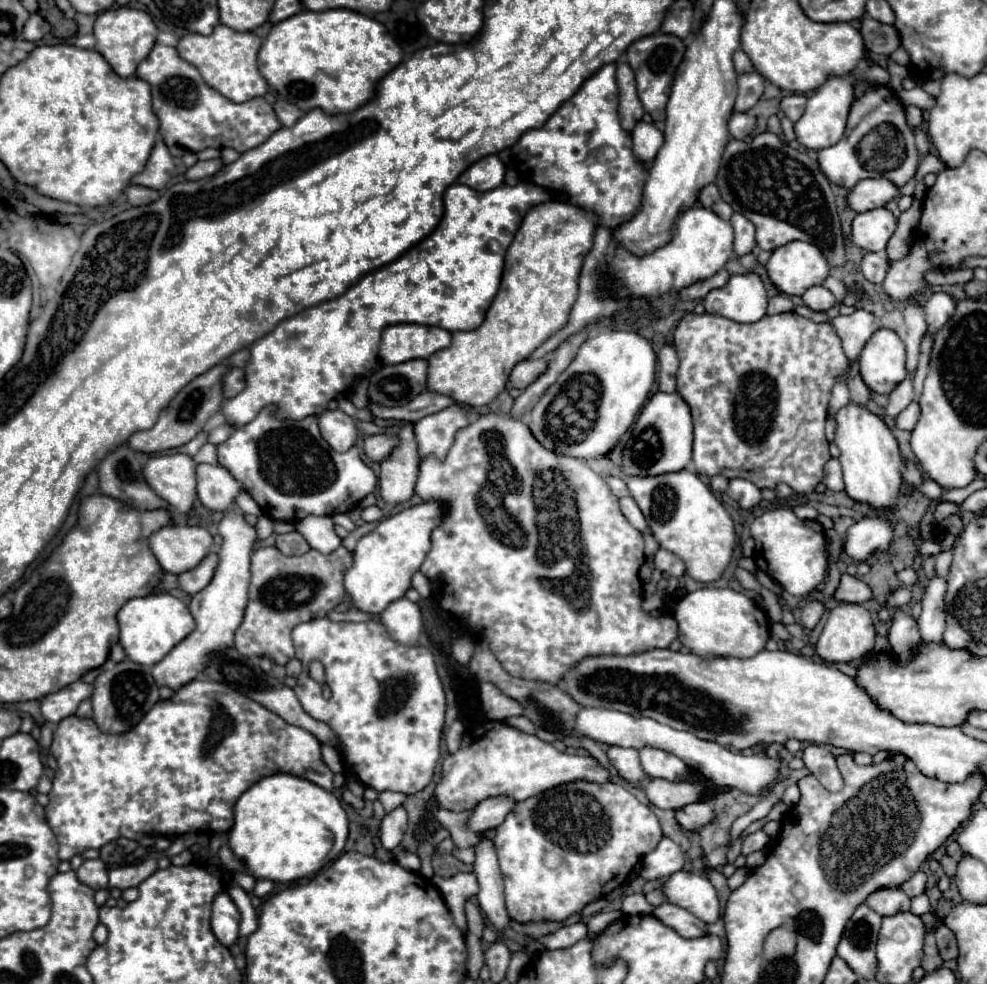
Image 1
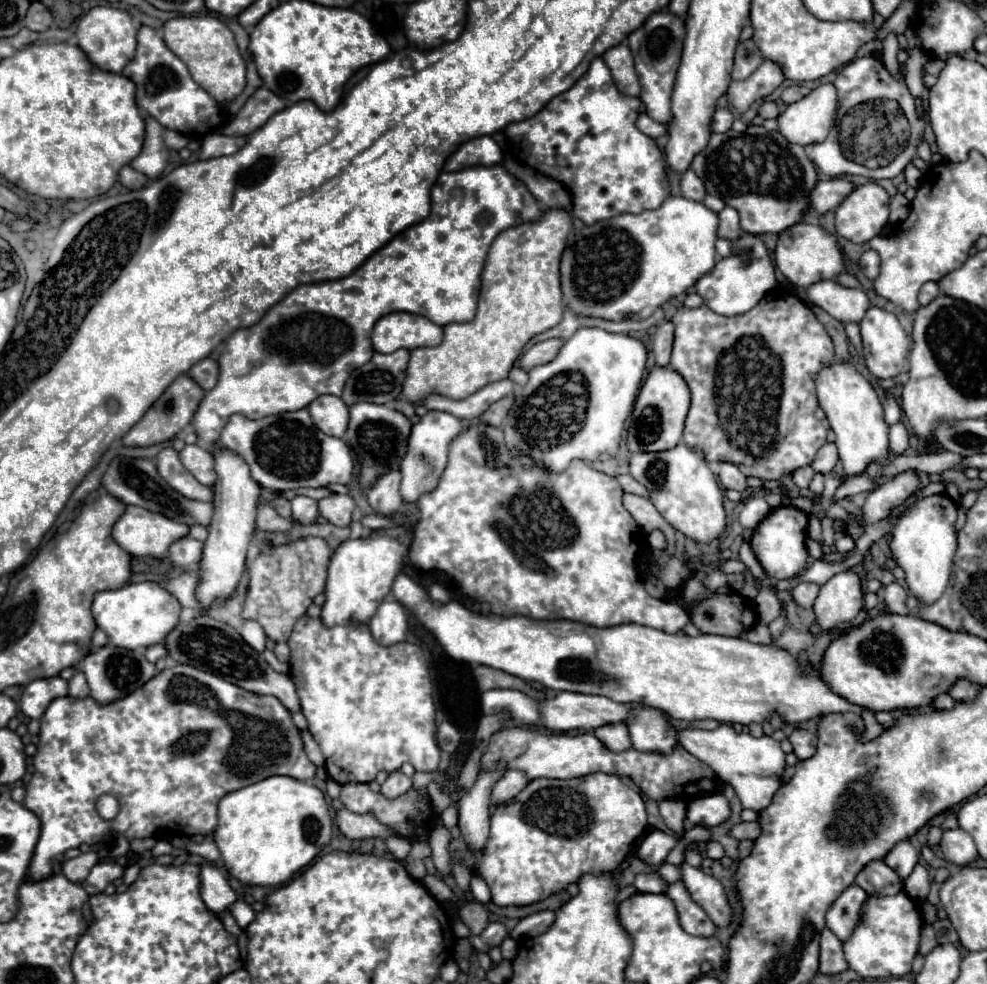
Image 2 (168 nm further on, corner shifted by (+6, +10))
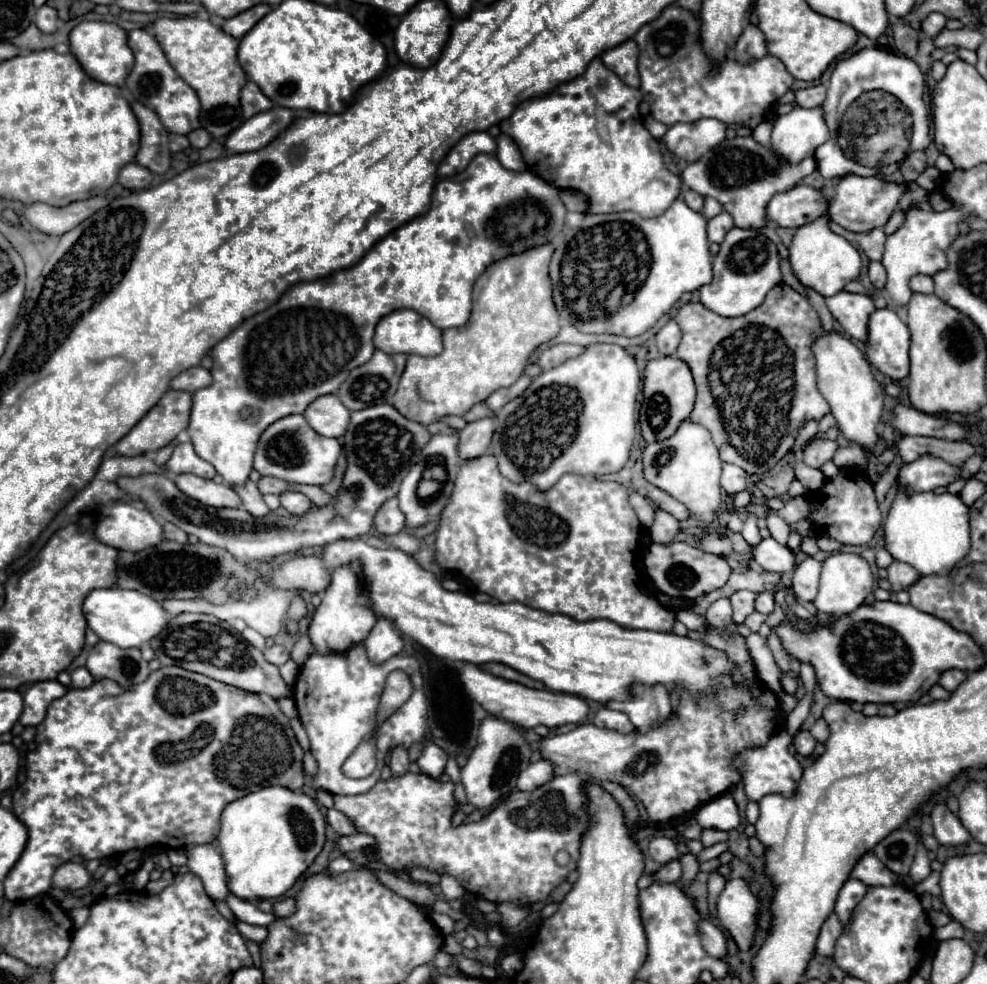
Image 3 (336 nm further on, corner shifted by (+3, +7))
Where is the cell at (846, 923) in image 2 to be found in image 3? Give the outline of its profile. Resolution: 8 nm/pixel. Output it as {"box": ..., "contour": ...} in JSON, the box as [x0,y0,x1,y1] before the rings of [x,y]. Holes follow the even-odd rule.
{"box":[835,879,867,925],"contour":[[[847,879],[847,883],[841,887],[837,903],[835,903],[835,911],[843,925],[849,923],[849,917],[851,917],[853,909],[857,907],[857,903],[865,897],[865,891],[867,891],[867,885],[863,885],[857,879]]]}

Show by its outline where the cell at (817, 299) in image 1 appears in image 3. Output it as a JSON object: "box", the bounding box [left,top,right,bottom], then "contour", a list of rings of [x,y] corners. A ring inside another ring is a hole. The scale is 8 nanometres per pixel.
{"box":[825,291,875,341],"contour":[[[839,291],[825,299],[827,309],[841,325],[841,329],[855,341],[867,339],[867,321],[869,315],[875,311],[873,299],[869,295],[857,295],[849,291]]]}

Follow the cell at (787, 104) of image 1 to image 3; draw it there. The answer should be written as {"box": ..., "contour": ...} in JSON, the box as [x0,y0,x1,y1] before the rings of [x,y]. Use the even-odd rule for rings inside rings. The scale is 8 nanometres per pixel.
{"box":[795,85,825,107],"contour":[[[823,85],[795,91],[795,103],[799,107],[817,107],[817,105],[823,105],[823,101],[825,101],[825,87]]]}

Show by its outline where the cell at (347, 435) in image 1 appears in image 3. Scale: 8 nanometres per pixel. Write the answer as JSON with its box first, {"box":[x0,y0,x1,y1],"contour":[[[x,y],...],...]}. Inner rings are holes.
{"box":[305,395,349,439],"contour":[[[323,395],[305,409],[305,419],[323,437],[341,439],[349,427],[349,409],[337,395]]]}

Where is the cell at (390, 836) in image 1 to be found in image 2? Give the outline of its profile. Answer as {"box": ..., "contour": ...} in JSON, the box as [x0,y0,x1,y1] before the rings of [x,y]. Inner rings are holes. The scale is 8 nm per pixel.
{"box":[380,770,412,798],"contour":[[[398,770],[398,772],[390,772],[390,774],[388,774],[388,778],[386,778],[386,782],[382,784],[382,790],[380,790],[380,792],[382,792],[386,798],[396,798],[396,796],[408,792],[410,788],[412,788],[412,778],[404,776],[404,774]]]}

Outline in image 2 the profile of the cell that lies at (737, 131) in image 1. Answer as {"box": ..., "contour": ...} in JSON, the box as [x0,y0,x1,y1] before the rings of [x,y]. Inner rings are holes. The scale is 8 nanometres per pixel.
{"box":[710,108,734,134],"contour":[[[720,108],[720,110],[716,110],[716,112],[714,112],[710,128],[712,128],[712,132],[724,134],[724,132],[728,132],[728,130],[730,130],[732,122],[734,122],[734,114],[732,114],[728,108]]]}

